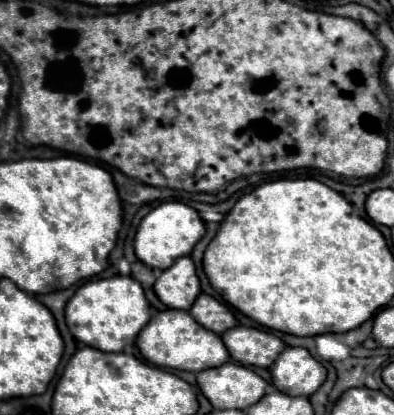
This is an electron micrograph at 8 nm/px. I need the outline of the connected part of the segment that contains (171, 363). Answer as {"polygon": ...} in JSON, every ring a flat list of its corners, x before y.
{"polygon":[[165,309,155,313,155,317,139,331,135,343,149,363,167,369,197,373,211,369,211,365,223,365,229,361,229,353,221,337,209,329,203,329,203,325,199,325,187,311,181,309]]}

